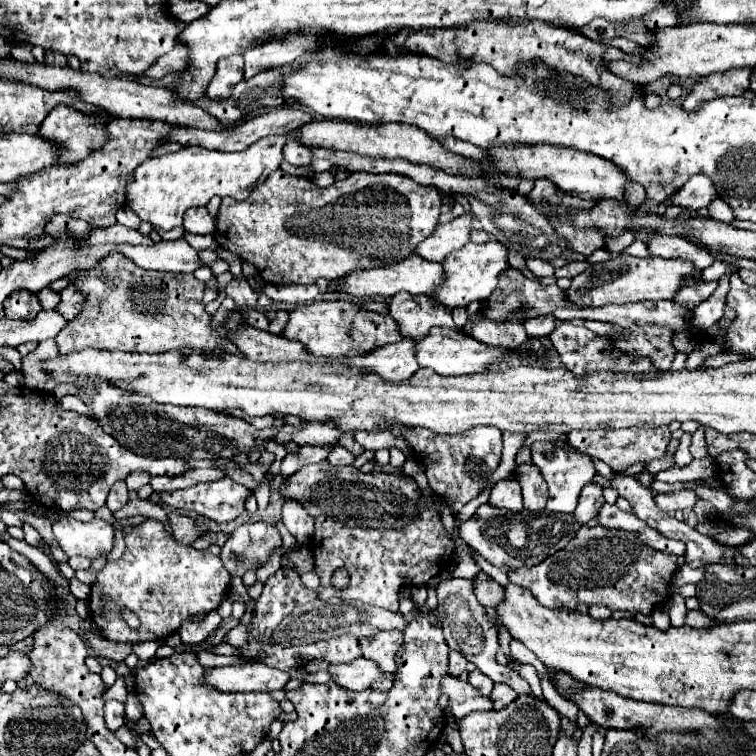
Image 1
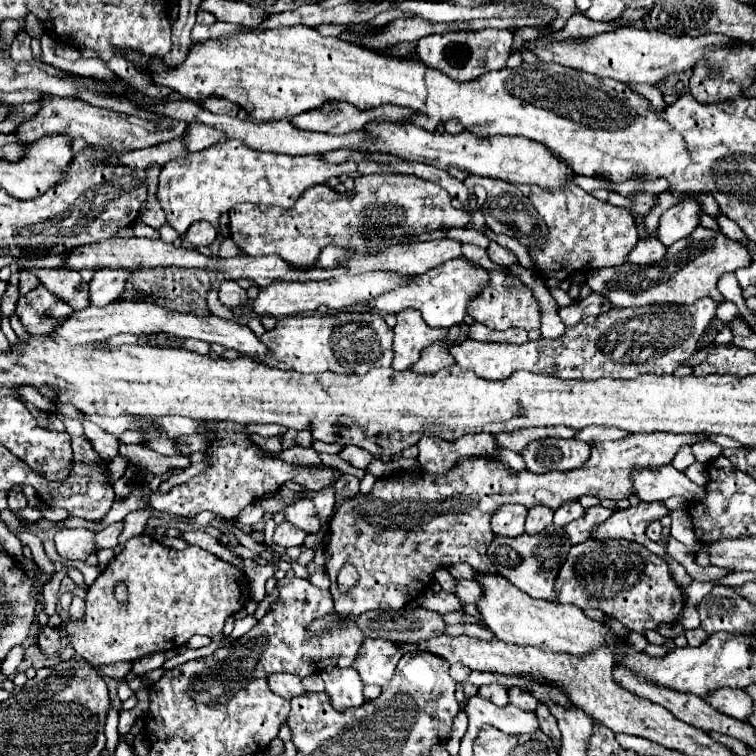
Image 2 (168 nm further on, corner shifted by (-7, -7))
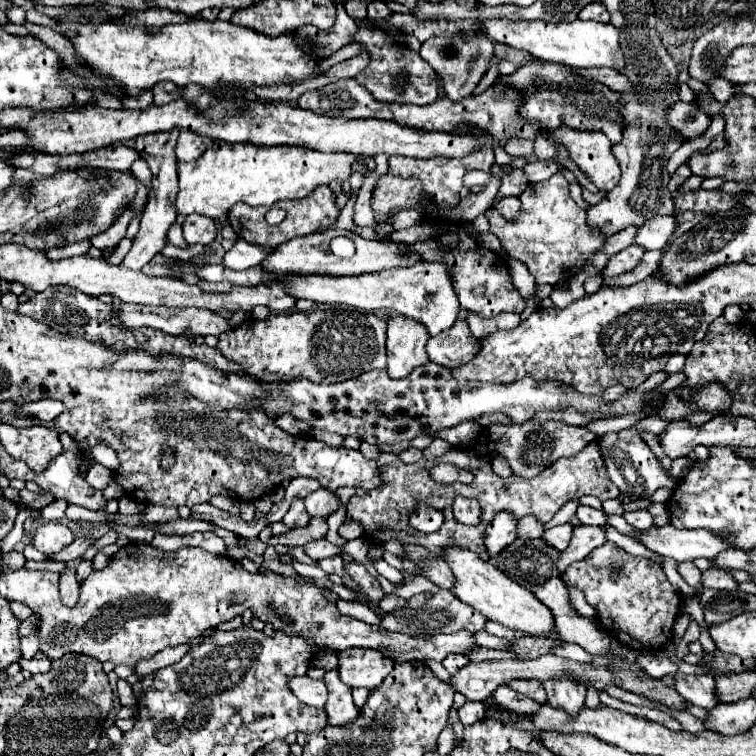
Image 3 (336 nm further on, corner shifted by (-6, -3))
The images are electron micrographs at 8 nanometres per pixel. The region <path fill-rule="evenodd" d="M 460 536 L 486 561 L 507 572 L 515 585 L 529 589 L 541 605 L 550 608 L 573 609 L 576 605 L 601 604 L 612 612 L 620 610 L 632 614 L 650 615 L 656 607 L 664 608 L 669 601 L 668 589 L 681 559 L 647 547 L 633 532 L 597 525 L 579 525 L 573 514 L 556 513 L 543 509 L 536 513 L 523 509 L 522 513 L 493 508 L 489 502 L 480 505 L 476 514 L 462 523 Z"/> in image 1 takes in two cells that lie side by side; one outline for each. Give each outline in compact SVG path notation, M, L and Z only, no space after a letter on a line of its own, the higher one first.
M488 502L480 505L476 514L462 523L459 530L461 539L486 561L504 572L515 572L538 565L561 551L576 536L580 526L573 514L556 513L546 508L536 513L527 509L522 513L512 513L493 508Z
M583 525L576 532L576 536L561 551L531 568L521 568L519 571L507 572L507 574L510 582L520 585L524 589L529 589L541 605L550 608L573 609L576 608L576 605L583 603L587 606L601 604L612 612L620 610L635 615L638 613L650 615L656 607L664 608L669 601L669 584L679 569L680 563L681 559L674 555L661 553L647 547L633 532L600 525L596 527Z

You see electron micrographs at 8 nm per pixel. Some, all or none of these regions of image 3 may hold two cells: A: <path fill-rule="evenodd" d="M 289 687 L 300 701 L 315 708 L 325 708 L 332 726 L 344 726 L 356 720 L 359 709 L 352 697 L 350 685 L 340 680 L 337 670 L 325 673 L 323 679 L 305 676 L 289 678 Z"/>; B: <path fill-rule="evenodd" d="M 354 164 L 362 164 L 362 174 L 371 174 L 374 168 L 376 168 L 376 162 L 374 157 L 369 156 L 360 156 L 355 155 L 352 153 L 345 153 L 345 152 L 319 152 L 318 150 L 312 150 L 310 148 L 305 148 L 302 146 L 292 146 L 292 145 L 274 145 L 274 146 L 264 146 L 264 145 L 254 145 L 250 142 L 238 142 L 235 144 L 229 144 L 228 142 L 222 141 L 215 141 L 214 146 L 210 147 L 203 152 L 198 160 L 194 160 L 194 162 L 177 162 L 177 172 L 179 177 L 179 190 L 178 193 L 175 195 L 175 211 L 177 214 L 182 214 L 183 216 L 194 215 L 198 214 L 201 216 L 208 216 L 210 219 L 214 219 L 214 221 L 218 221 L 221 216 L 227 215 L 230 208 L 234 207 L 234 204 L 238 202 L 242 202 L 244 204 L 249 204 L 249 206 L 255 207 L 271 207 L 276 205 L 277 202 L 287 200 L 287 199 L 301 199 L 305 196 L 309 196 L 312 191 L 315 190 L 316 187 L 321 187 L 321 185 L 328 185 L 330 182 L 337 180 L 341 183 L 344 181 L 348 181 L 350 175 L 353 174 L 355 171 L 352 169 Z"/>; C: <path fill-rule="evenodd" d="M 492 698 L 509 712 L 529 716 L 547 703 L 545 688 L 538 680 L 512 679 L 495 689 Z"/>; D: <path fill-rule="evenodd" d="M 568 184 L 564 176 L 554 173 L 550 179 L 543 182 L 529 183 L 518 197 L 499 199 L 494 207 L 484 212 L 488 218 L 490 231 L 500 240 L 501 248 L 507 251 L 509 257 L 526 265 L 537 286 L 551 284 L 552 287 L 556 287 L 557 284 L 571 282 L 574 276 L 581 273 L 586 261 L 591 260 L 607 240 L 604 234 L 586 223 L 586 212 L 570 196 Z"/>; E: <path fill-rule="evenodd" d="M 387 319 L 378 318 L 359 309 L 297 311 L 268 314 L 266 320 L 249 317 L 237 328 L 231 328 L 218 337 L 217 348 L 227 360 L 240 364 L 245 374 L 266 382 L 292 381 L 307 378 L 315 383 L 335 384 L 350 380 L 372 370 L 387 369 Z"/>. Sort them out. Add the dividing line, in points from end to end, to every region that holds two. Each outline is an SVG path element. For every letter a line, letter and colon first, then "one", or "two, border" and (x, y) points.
A: two, border (323, 679), (327, 688), (325, 707)
B: one
C: two, border (506, 685), (524, 695), (542, 703)
D: two, border (518, 197), (518, 213), (513, 217), (507, 218), (495, 207), (492, 207)
E: one

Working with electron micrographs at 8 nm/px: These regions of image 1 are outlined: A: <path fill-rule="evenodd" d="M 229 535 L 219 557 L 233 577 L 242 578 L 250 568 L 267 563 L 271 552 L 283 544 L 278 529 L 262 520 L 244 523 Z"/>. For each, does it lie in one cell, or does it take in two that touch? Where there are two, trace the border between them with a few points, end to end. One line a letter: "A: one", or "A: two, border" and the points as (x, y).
A: one

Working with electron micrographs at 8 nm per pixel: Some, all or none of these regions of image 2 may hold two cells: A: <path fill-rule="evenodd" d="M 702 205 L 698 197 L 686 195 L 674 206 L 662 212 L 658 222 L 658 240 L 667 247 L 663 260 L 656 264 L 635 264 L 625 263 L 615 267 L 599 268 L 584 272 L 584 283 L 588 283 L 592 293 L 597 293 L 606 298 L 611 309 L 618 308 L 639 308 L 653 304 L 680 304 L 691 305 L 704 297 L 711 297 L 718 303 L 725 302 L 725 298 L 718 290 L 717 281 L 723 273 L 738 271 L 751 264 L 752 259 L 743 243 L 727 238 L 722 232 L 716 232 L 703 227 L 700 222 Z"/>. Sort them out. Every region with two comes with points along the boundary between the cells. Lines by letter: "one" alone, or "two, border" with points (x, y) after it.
A: two, border (700, 225), (691, 233), (677, 239), (667, 247)

